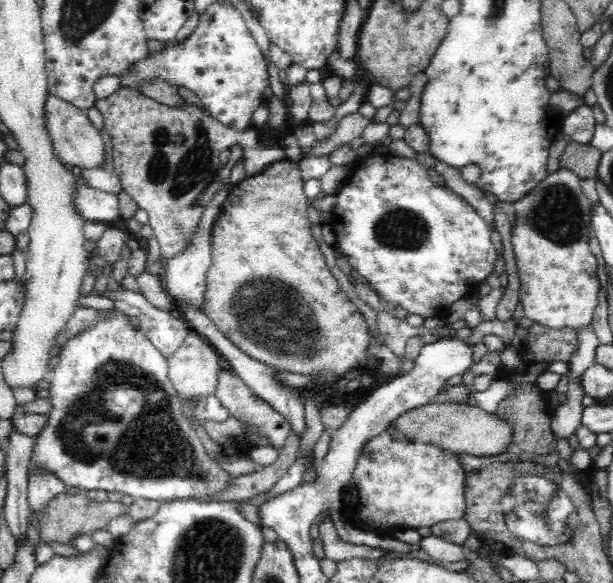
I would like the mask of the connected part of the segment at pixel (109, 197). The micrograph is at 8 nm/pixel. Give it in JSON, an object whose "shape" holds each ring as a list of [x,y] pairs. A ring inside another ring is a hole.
{"shape":[[[82,182],[74,194],[74,203],[78,213],[88,225],[103,226],[105,221],[114,221],[122,217],[118,196],[106,191],[92,189]]]}

